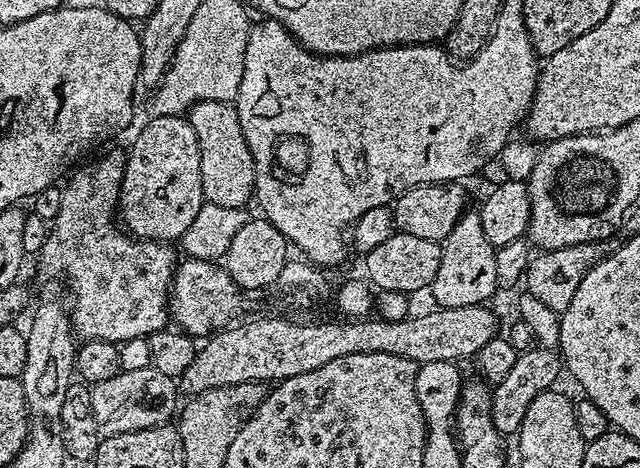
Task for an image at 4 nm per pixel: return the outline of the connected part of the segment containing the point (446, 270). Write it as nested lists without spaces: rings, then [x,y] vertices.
[[[463,212],[461,219],[457,219],[457,227],[441,243],[441,267],[437,267],[437,275],[429,287],[434,304],[443,309],[490,302],[499,285],[499,261],[495,253],[497,246],[489,243],[485,231],[481,231],[479,212]]]

